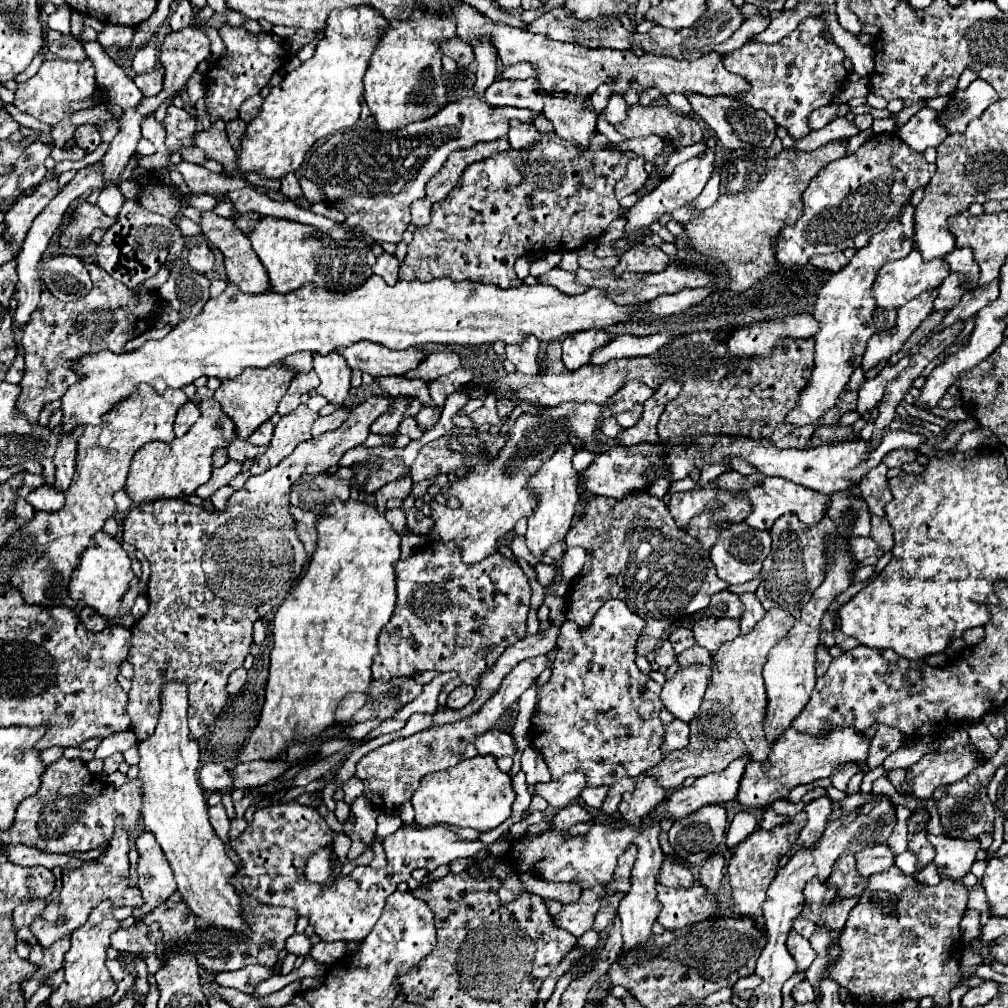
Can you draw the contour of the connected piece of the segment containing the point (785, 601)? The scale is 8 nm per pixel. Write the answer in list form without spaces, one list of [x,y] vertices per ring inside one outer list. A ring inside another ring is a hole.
[[[796,515],[780,517],[770,535],[772,535],[772,551],[762,567],[762,583],[756,589],[756,597],[764,609],[786,609],[798,611],[808,603],[812,593],[824,581],[824,567],[826,567],[826,535],[834,533],[836,525],[826,515],[816,527],[808,527],[798,521]]]

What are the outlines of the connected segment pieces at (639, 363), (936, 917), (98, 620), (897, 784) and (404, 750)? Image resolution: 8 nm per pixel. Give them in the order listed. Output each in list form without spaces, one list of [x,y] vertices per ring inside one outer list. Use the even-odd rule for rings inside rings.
[[[698,331],[672,339],[668,347],[656,351],[648,357],[614,359],[606,365],[584,365],[578,371],[568,371],[560,359],[560,341],[554,341],[546,349],[546,359],[540,363],[538,375],[522,375],[518,371],[502,377],[502,383],[494,383],[498,399],[514,393],[518,399],[540,405],[556,407],[560,403],[606,403],[626,381],[638,379],[652,389],[658,389],[664,379],[680,381],[682,389],[676,399],[668,403],[660,419],[660,441],[678,443],[680,439],[696,439],[698,435],[740,435],[750,439],[768,439],[780,449],[802,449],[818,427],[834,425],[846,411],[854,411],[858,391],[844,387],[840,393],[840,403],[820,423],[796,427],[786,421],[788,411],[796,407],[800,391],[808,385],[808,375],[814,363],[814,339],[788,339],[776,347],[776,355],[768,359],[748,359],[744,367],[736,367],[732,375],[724,371],[724,343],[726,339],[716,339],[716,333]]]
[[[898,867],[872,875],[844,925],[840,935],[842,957],[830,971],[830,977],[846,987],[860,1005],[902,1003],[906,999],[922,999],[926,995],[930,995],[938,1007],[950,1005],[950,991],[962,981],[958,967],[964,949],[960,939],[960,919],[966,911],[966,899],[968,889],[960,881],[942,879],[938,885],[930,887],[904,875]]]
[[[84,607],[84,609],[80,611],[78,619],[80,619],[80,623],[82,623],[88,631],[94,631],[94,633],[104,631],[104,627],[108,625],[108,621],[106,621],[104,617],[100,617],[100,615],[98,615],[94,609],[90,609],[90,607]]]
[[[901,768],[894,769],[887,773],[888,780],[893,784],[897,792],[902,796],[906,796],[905,791],[901,787],[901,784],[904,782],[905,777],[906,777],[906,770]]]
[[[538,655],[538,657],[532,657],[532,659],[520,661],[504,677],[504,681],[502,681],[500,689],[496,691],[496,695],[490,697],[476,715],[466,717],[466,719],[460,719],[460,721],[450,723],[450,725],[430,727],[426,731],[420,731],[420,733],[410,735],[410,737],[404,737],[404,739],[396,739],[392,743],[386,743],[382,747],[370,751],[356,765],[356,777],[360,777],[364,781],[364,797],[378,811],[396,813],[400,809],[400,805],[414,795],[414,791],[418,789],[420,779],[426,773],[442,771],[442,769],[448,769],[448,767],[458,765],[464,759],[476,757],[478,755],[478,751],[474,747],[476,735],[482,735],[484,731],[488,731],[488,729],[492,729],[496,725],[496,721],[506,713],[506,709],[510,709],[510,705],[514,701],[518,701],[518,697],[546,669],[546,663],[548,663],[548,655]]]

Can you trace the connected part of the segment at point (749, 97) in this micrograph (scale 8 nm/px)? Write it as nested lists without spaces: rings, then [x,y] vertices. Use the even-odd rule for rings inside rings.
[[[808,17],[796,31],[780,39],[780,43],[756,45],[754,41],[746,41],[740,49],[722,55],[724,67],[746,77],[752,85],[750,93],[746,93],[740,101],[750,107],[764,109],[778,125],[786,127],[794,139],[802,139],[810,133],[808,115],[814,109],[832,103],[848,75],[842,65],[842,49],[836,43],[822,39],[822,31],[826,31],[824,21]]]

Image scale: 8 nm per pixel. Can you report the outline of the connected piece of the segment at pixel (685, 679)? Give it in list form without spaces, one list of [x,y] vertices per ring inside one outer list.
[[[690,665],[680,667],[672,679],[668,679],[662,687],[660,699],[664,707],[680,721],[690,723],[700,709],[706,685],[708,685],[710,669],[706,665]]]

